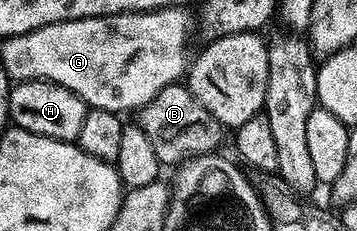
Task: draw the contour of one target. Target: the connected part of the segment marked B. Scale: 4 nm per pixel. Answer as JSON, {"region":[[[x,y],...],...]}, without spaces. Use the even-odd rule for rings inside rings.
{"region":[[[178,82],[165,86],[155,98],[137,112],[137,123],[145,130],[149,142],[157,150],[164,165],[182,165],[192,159],[193,154],[211,154],[223,140],[225,129],[223,123],[213,116],[201,104],[186,83]]]}

